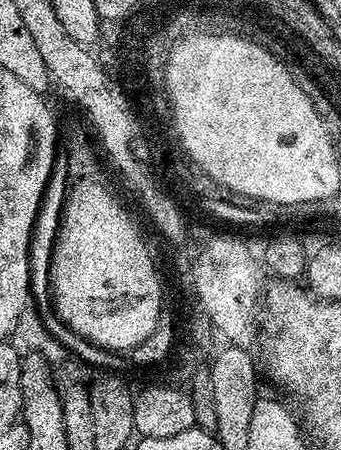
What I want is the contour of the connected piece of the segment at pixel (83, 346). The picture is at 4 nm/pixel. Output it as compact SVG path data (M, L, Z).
M58 154L53 157L53 172L45 187L45 197L41 200L41 208L37 212L37 223L33 225L32 238L29 240L30 293L42 322L45 323L47 330L61 348L63 346L67 351L74 352L79 359L86 360L87 363L101 368L97 370L108 370L113 374L121 374L124 373L126 357L111 352L108 348L101 348L97 344L92 344L90 340L83 338L75 330L71 330L67 324L61 321L57 307L51 299L49 270L53 260L53 248L57 243L57 229L61 222L68 191L68 158L65 154Z

